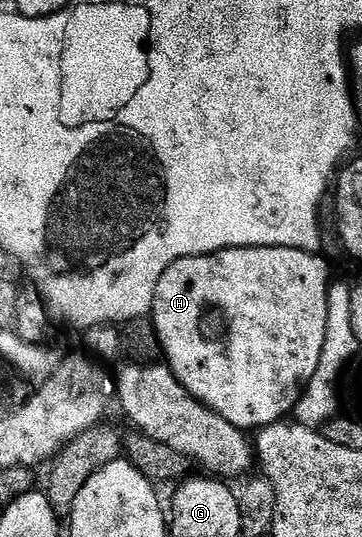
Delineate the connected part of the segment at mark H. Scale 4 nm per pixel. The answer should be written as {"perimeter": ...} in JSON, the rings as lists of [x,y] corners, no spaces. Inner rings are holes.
{"perimeter":[[[224,248],[222,252],[211,252],[208,256],[180,256],[177,262],[173,262],[173,266],[169,266],[169,270],[165,270],[165,274],[161,274],[155,295],[153,319],[163,347],[165,363],[181,382],[181,386],[193,394],[193,398],[209,406],[209,410],[221,414],[225,422],[233,422],[233,426],[244,430],[258,430],[280,423],[294,413],[295,404],[303,395],[304,387],[317,371],[325,344],[327,292],[332,286],[333,276],[321,257],[322,255],[302,252],[296,248]]]}

